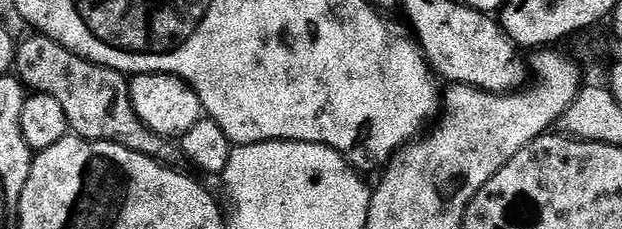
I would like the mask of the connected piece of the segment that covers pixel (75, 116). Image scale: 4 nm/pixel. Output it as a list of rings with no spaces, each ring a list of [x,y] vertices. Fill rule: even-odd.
[[[34,33],[31,36],[31,39],[23,38],[17,44],[17,78],[31,92],[56,97],[56,101],[60,101],[60,106],[64,108],[64,117],[68,117],[71,132],[79,139],[95,139],[98,143],[118,143],[144,157],[157,159],[163,165],[173,164],[173,159],[179,158],[179,148],[175,144],[173,147],[170,144],[173,142],[167,136],[158,135],[152,129],[148,129],[144,121],[138,119],[130,96],[130,79],[121,71],[89,63],[46,35]]]

